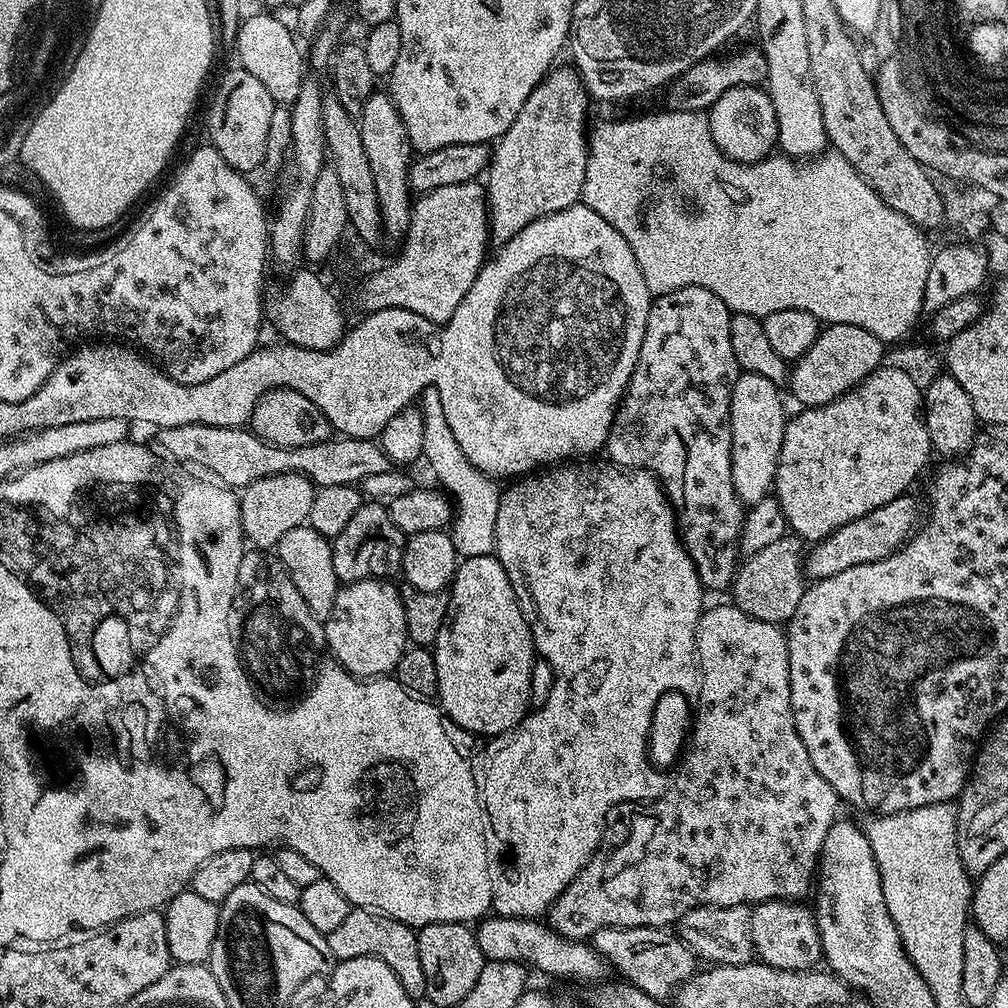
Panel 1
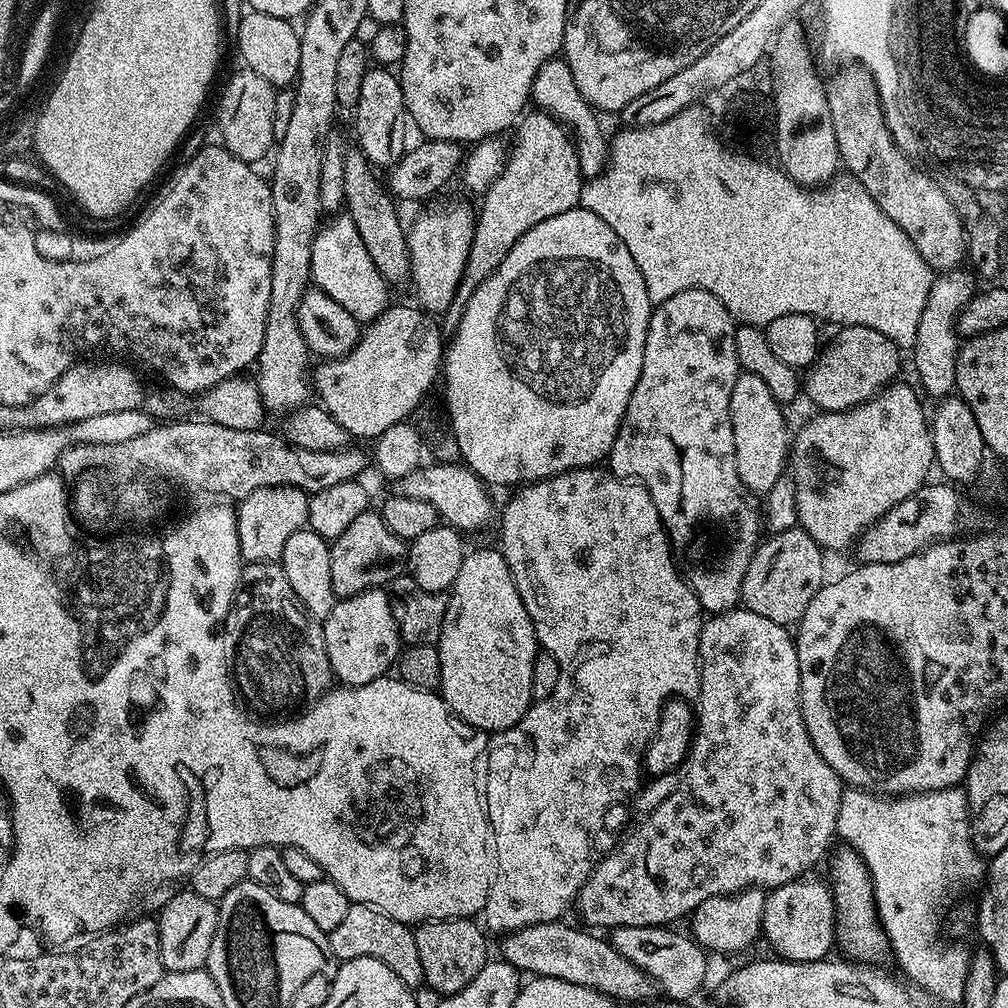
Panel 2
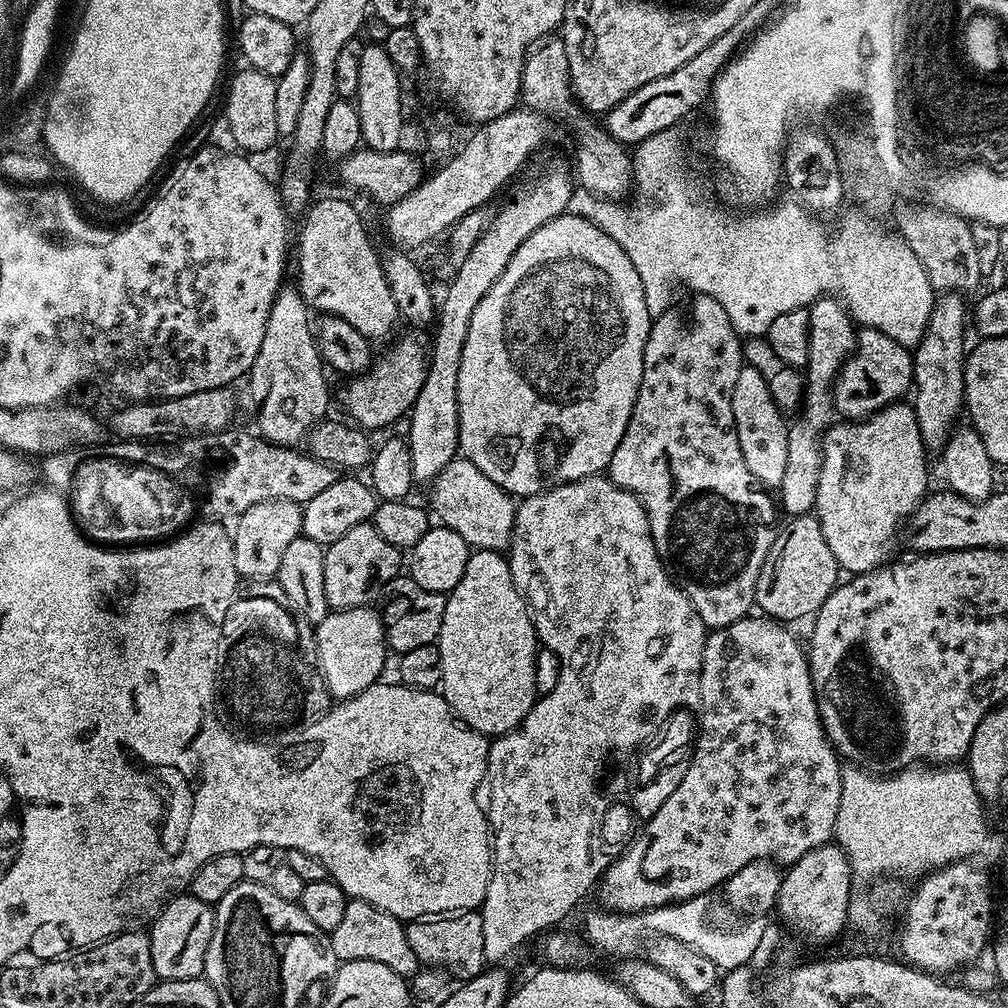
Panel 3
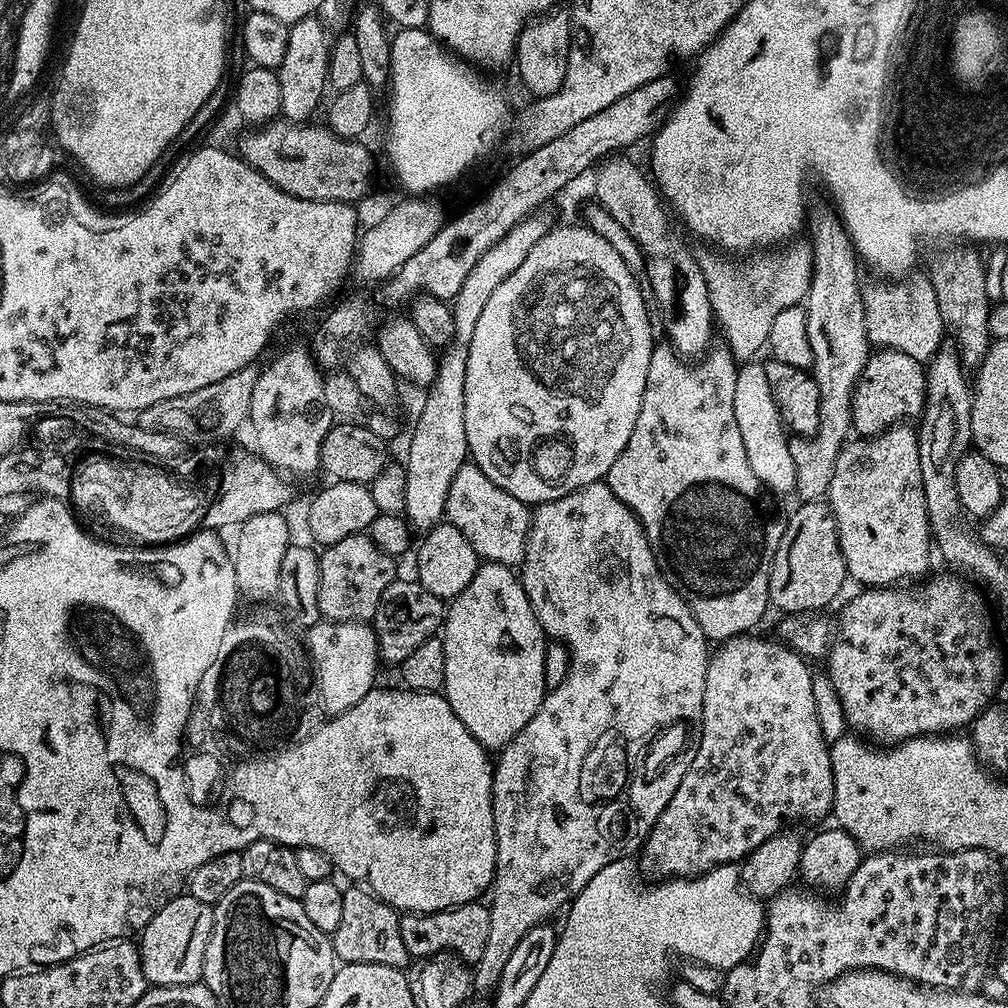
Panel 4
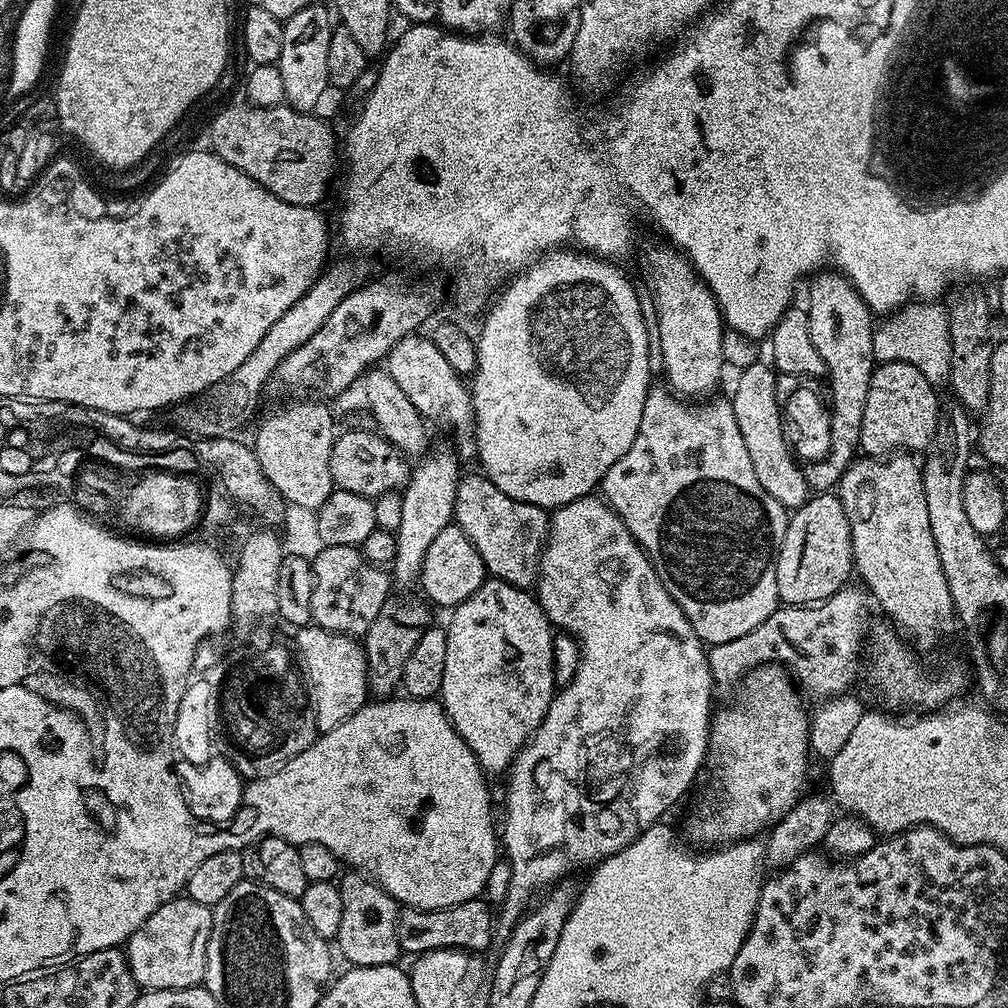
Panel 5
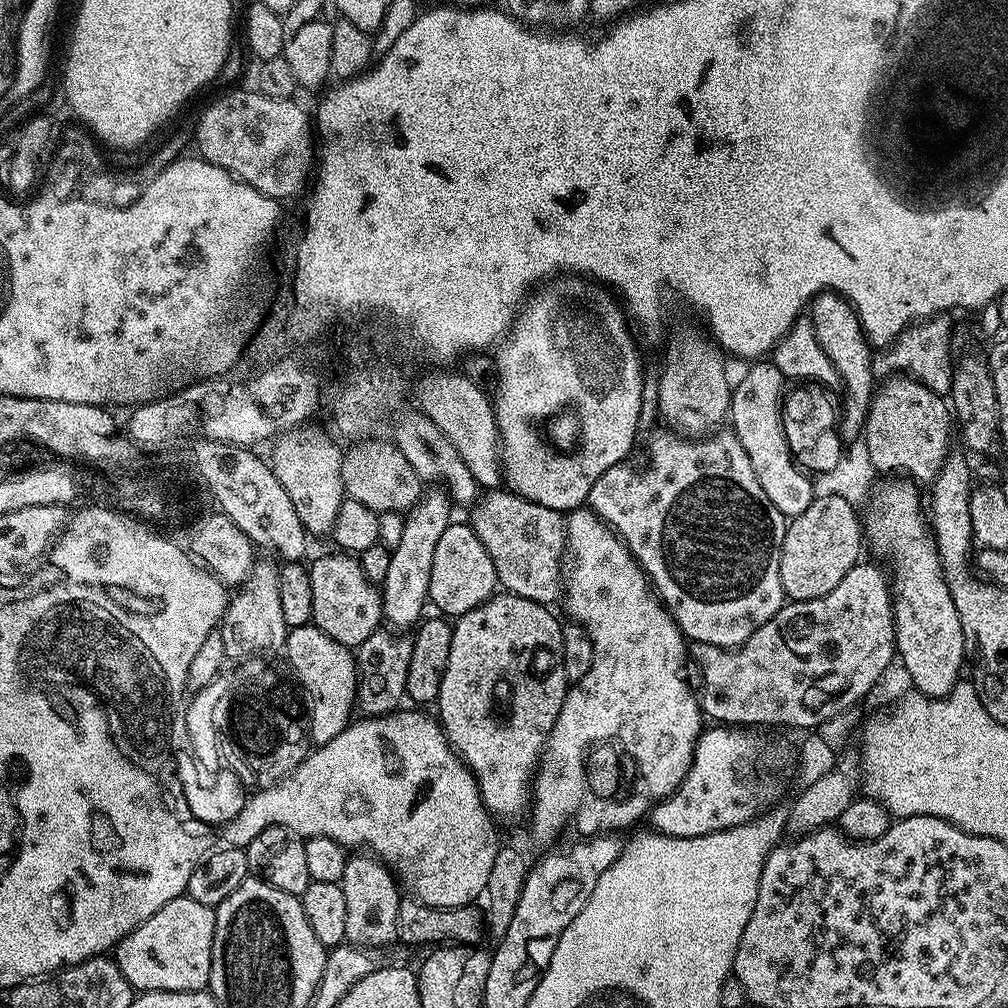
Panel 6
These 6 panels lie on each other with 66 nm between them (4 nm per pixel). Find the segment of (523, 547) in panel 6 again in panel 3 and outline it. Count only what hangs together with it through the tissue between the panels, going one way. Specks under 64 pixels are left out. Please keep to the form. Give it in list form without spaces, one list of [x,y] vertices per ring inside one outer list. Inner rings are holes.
[[[466,458],[451,460],[436,475],[436,479],[430,485],[430,491],[432,491],[433,508],[431,508],[431,511],[434,516],[434,511],[436,511],[436,516],[440,519],[437,521],[443,527],[454,530],[454,534],[462,534],[462,538],[468,543],[469,549],[485,548],[491,552],[503,553],[508,545],[512,543],[517,501],[509,492],[502,490],[502,486],[498,486],[498,482],[490,482],[490,478],[486,478],[486,474],[482,474],[482,470],[478,470],[478,466],[474,466],[474,462],[470,462]]]

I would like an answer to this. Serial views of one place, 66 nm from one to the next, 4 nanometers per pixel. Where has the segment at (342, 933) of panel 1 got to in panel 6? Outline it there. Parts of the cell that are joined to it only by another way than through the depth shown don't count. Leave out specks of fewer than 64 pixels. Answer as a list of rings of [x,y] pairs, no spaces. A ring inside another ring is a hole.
[[[352,854],[346,862],[346,870],[342,870],[339,885],[346,898],[345,941],[357,948],[387,949],[387,944],[397,939],[398,906],[402,899],[392,869],[371,854]]]

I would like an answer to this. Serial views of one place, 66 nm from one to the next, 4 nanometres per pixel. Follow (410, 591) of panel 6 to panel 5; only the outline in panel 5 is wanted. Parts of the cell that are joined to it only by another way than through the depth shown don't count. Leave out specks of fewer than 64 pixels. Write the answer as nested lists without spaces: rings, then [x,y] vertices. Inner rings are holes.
[[[451,447],[448,448],[440,448],[437,452],[429,451],[417,463],[421,464],[411,469],[408,483],[402,489],[402,522],[395,530],[398,554],[390,565],[391,575],[397,585],[415,585],[419,581],[426,550],[430,550],[434,538],[438,538],[438,534],[442,534],[442,530],[453,523],[454,502],[460,485],[462,464],[457,453]]]

